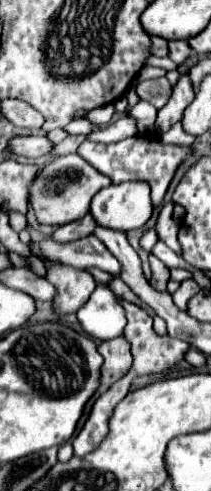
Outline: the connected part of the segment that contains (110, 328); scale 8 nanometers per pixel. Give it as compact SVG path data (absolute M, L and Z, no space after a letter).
M99 285L89 301L77 311L77 317L83 325L83 331L93 339L113 339L123 335L125 329L125 309L119 303L119 297L109 289Z

